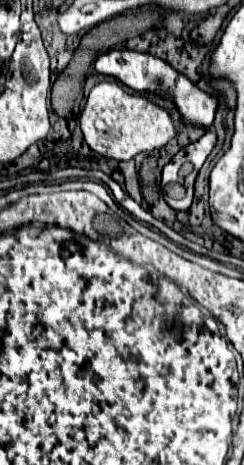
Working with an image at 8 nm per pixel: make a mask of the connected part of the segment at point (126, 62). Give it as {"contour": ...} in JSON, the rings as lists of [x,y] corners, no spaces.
{"contour":[[[108,51],[108,53],[102,53],[96,59],[94,65],[96,65],[98,73],[114,77],[114,79],[122,81],[126,87],[134,89],[134,91],[140,91],[140,93],[146,91],[146,93],[154,93],[154,95],[160,95],[160,97],[168,97],[170,101],[174,101],[176,109],[180,111],[180,119],[186,125],[206,129],[214,121],[218,101],[214,97],[206,95],[204,91],[200,91],[194,83],[190,83],[190,79],[178,77],[179,74],[174,68],[166,61],[154,57],[154,55],[138,53],[138,51]]]}

